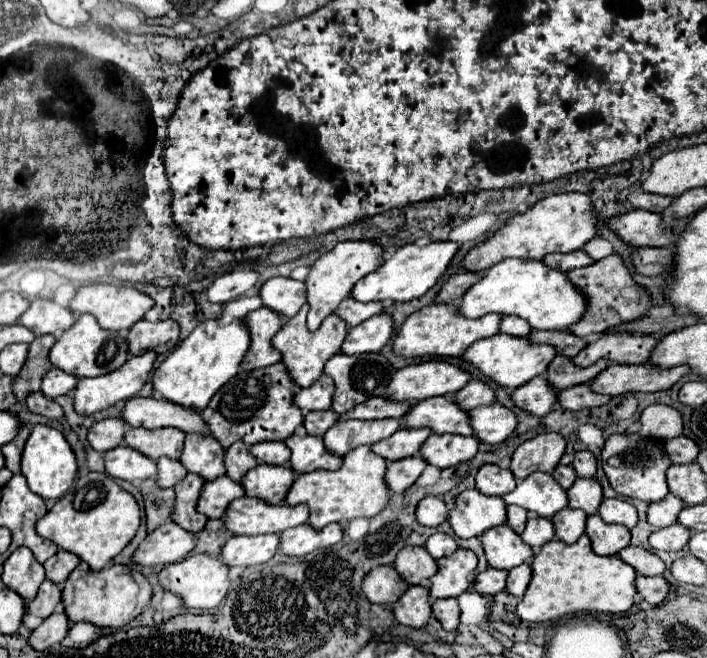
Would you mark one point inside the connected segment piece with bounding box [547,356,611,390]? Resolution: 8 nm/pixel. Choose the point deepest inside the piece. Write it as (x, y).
(562, 373)

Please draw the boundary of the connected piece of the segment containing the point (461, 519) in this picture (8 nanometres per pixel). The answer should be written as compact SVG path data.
M477 488L465 490L457 496L449 522L459 538L481 536L485 530L505 524L505 502L485 496Z

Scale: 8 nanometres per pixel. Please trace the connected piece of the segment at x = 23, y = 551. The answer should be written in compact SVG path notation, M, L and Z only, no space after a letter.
M17 548L3 564L3 584L17 594L21 594L27 602L37 596L41 582L45 580L45 568L39 564L29 548Z

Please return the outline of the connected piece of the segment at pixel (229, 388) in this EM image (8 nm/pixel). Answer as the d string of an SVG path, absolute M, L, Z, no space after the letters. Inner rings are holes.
M283 362L251 372L239 372L211 398L211 404L203 410L203 418L211 428L211 436L225 448L237 440L247 446L261 440L287 440L305 420L303 412L293 402L295 388L297 384Z

